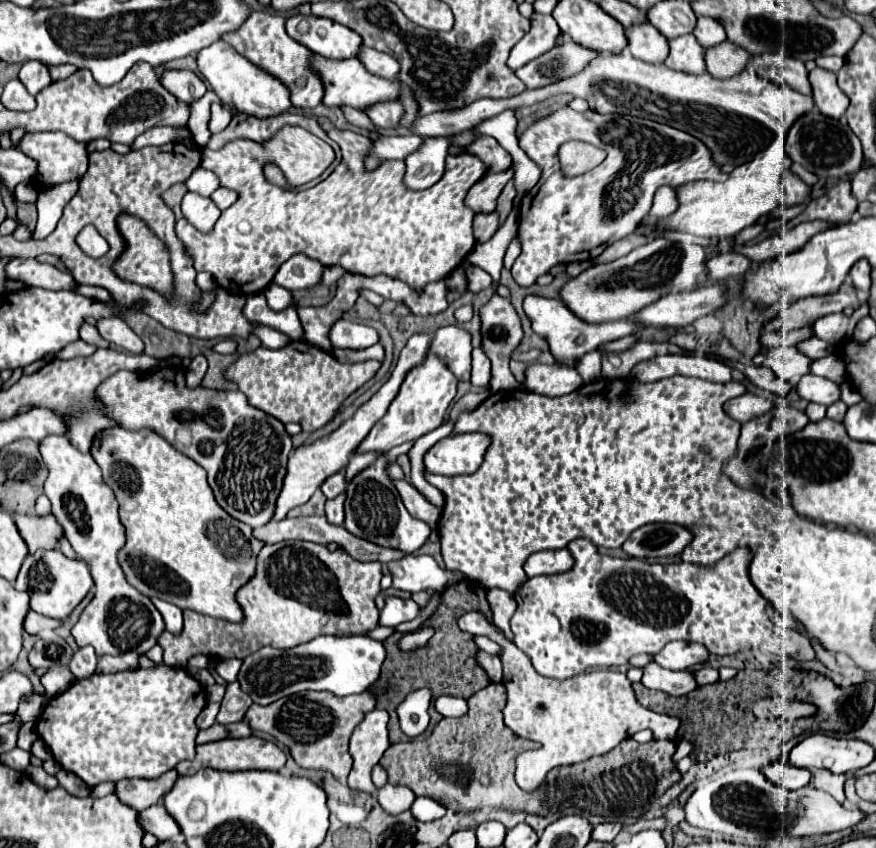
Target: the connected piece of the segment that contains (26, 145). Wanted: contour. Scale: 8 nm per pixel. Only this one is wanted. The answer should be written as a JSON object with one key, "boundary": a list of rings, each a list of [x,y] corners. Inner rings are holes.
{"boundary":[[[38,132],[38,134],[26,134],[20,142],[20,150],[38,160],[38,174],[34,178],[40,186],[54,186],[68,180],[80,180],[88,170],[88,152],[86,144],[72,140],[64,132]]]}

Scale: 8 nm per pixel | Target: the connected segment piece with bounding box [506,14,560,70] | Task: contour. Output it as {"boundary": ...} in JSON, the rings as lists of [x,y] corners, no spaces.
{"boundary":[[[532,14],[530,22],[532,22],[530,32],[510,52],[510,58],[506,62],[510,70],[518,70],[520,66],[542,56],[544,52],[548,52],[556,44],[556,36],[558,36],[560,28],[552,16]]]}

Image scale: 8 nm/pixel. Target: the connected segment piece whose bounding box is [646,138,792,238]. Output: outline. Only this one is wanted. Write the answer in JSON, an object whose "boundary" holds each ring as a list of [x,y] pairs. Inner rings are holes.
{"boundary":[[[776,138],[766,150],[759,152],[750,162],[736,167],[728,174],[726,182],[696,180],[690,184],[682,184],[680,188],[676,188],[676,212],[672,212],[668,218],[648,222],[646,228],[650,228],[652,232],[674,230],[704,238],[728,238],[738,234],[742,228],[756,222],[760,216],[784,204],[782,175],[792,164],[785,152],[785,140],[786,138]]]}

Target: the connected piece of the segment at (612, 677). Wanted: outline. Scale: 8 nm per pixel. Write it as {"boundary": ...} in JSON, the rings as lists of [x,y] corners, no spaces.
{"boundary":[[[512,642],[510,648],[502,650],[502,666],[502,684],[508,694],[504,722],[514,734],[540,742],[542,746],[535,753],[521,753],[516,758],[516,782],[522,790],[536,790],[544,782],[548,770],[556,766],[584,762],[610,752],[638,730],[650,728],[656,740],[674,740],[680,726],[678,718],[642,708],[634,700],[630,680],[622,672],[594,670],[568,680],[546,678],[534,670],[530,658]]]}

